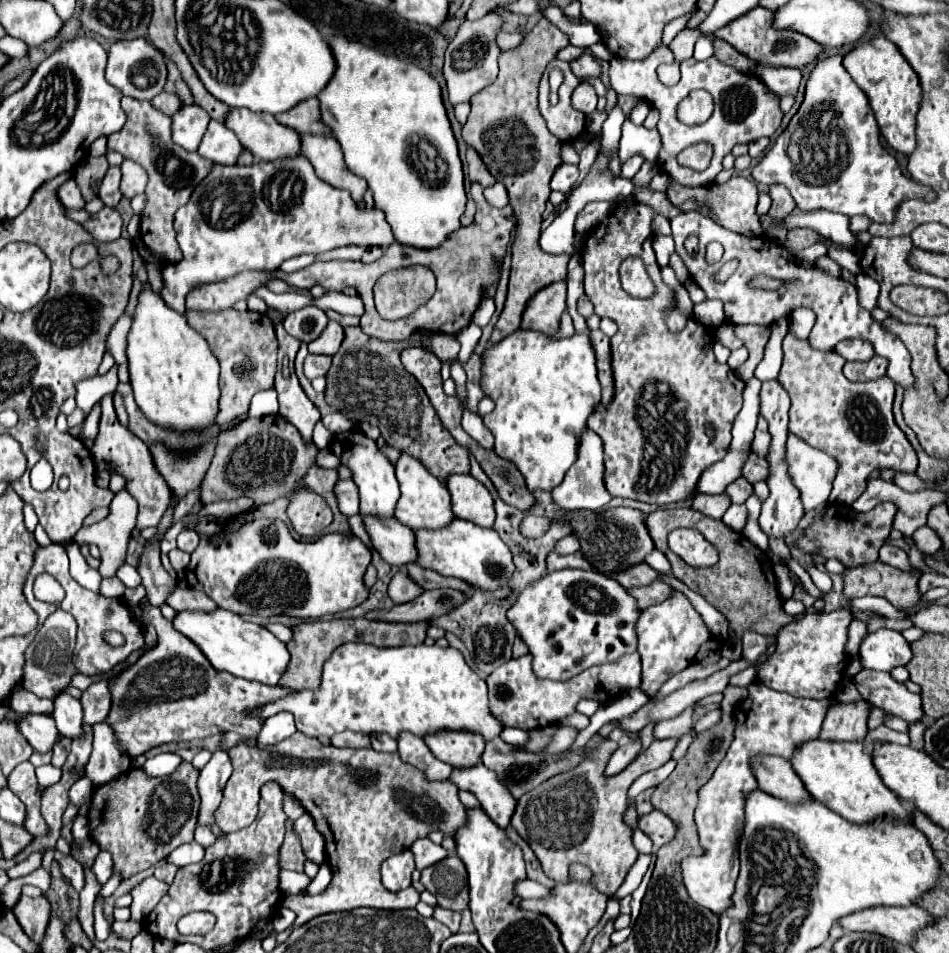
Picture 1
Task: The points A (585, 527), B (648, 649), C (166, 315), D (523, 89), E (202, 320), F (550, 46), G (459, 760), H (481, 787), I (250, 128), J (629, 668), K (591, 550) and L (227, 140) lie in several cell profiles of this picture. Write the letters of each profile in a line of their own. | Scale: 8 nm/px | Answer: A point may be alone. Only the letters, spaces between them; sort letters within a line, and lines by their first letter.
A K
B
C
D F
E
G
H
I
J
L

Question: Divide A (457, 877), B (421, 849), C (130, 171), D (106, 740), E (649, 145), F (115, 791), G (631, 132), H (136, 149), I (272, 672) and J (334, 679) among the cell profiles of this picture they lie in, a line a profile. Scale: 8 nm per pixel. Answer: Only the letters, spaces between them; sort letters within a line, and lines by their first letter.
A
B
C
D
E G
F
H
I
J

